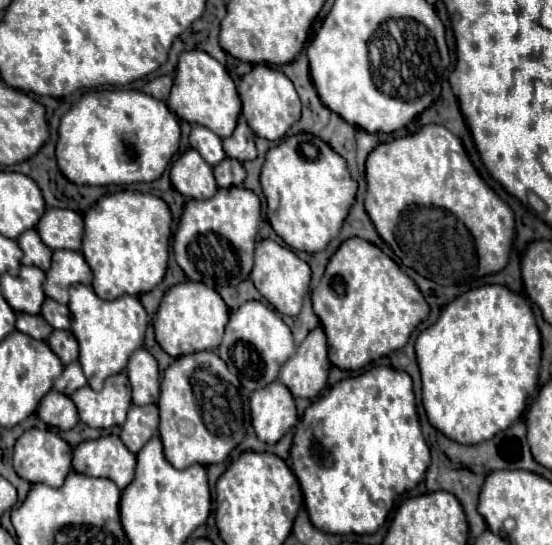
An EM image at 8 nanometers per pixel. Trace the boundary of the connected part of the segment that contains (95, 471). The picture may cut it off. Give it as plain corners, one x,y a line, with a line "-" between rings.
116,435
82,441
74,449
74,471
88,477
108,477
118,489
124,489
134,479
136,455

